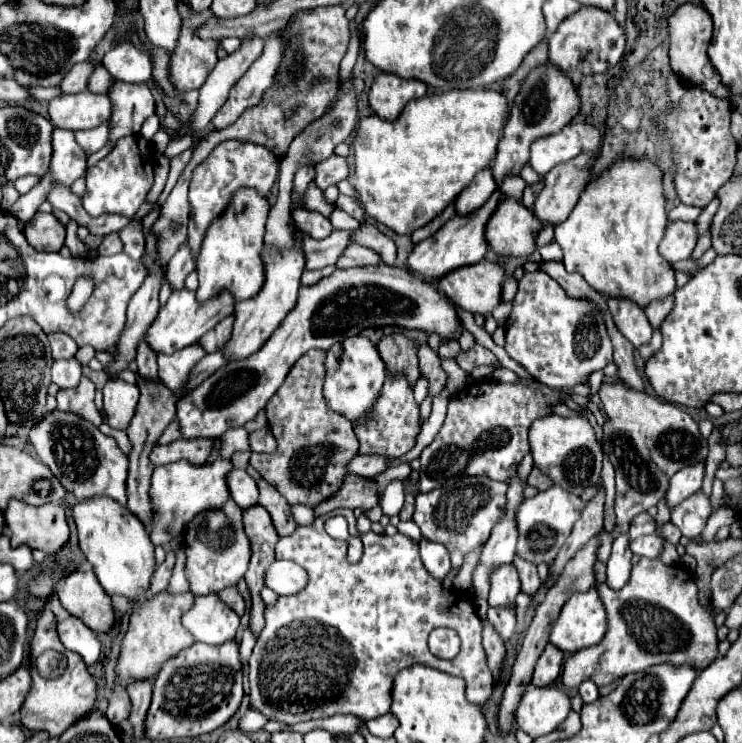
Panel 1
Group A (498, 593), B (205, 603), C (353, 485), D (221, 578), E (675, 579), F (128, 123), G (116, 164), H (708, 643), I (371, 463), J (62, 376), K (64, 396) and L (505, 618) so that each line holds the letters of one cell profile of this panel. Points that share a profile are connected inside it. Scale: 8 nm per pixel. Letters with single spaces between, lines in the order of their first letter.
A
B
C
D
E H
F
G
I
J
K
L

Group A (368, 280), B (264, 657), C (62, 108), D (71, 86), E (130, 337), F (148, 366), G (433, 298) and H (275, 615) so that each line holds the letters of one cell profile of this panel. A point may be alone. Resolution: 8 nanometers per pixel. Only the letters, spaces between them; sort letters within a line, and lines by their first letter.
A G
B H
C
D
E
F

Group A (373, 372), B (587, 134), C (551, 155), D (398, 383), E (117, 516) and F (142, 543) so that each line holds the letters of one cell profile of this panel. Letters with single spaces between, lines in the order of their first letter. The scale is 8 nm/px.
A
B C
D
E F

